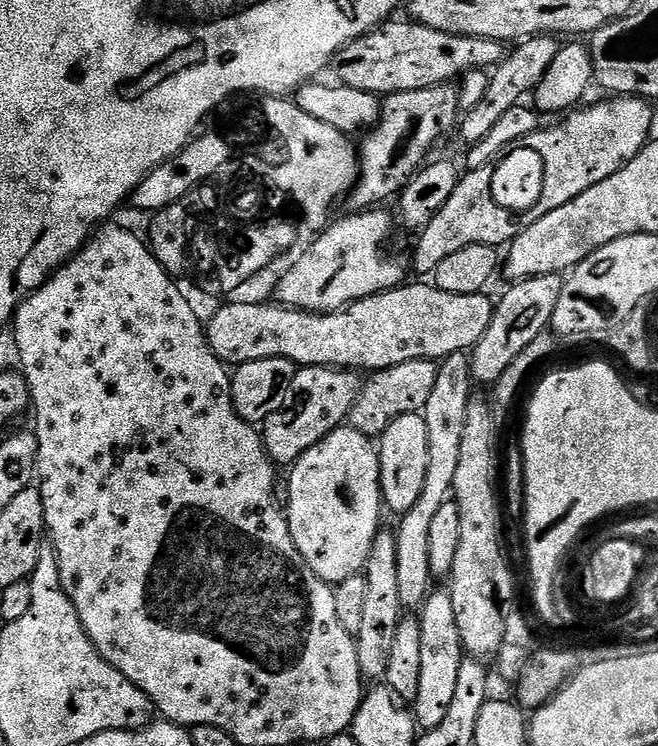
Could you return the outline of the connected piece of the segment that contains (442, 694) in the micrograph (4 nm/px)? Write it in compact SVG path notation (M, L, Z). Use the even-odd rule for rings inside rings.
M429 591L427 600L419 609L418 619L422 630L422 671L414 701L414 715L417 725L427 730L439 726L446 714L450 714L450 702L454 698L454 689L458 687L458 670L462 670L466 653L458 634L458 618L454 618L451 591Z

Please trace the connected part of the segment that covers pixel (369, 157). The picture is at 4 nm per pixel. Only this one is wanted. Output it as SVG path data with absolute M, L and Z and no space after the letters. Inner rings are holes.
M451 83L430 86L426 90L406 90L395 92L392 96L383 97L380 115L370 131L358 144L358 179L351 189L350 197L360 210L368 210L380 206L383 200L399 197L404 185L416 175L418 169L429 159L428 151L436 144L436 139L455 125L458 120L458 92Z

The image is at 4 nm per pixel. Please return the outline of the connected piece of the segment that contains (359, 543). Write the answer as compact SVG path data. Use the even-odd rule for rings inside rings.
M341 426L301 454L289 472L292 473L288 476L286 515L294 546L302 554L306 566L333 586L346 582L346 578L351 576L361 575L368 561L370 546L381 529L380 454L377 445L351 426Z

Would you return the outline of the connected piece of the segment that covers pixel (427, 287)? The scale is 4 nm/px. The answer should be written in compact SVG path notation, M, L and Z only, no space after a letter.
M401 283L399 286L391 288L389 292L379 292L373 296L367 296L361 300L354 300L347 304L345 308L339 308L336 312L303 312L301 308L290 308L279 302L272 304L224 304L209 320L206 320L206 335L208 345L214 350L216 357L224 361L228 366L239 366L251 360L261 360L262 358L286 358L290 363L300 368L342 368L345 370L361 370L368 368L369 373L380 372L390 366L402 366L402 362L414 362L415 360L435 360L437 362L445 360L450 354L455 352L467 353L476 347L476 343L486 334L486 326L490 326L492 309L494 307L493 297L488 297L484 292L474 294L450 294L446 290L438 290L435 283L428 284L408 284Z

